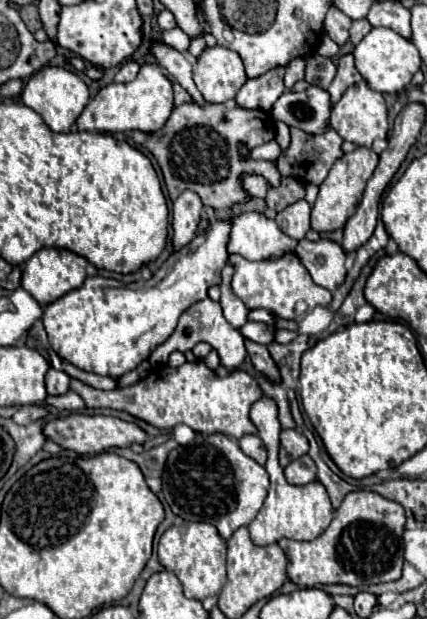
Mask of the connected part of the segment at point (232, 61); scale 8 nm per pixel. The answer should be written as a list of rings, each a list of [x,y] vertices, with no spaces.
[[[222,45],[206,47],[194,67],[194,83],[208,103],[234,99],[246,79],[240,55]]]

